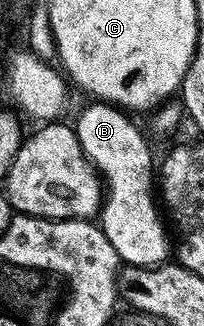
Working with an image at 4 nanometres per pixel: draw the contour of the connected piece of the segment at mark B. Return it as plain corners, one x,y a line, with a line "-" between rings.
106,102
88,104
74,122
73,131
103,182
105,195
98,213
99,226
123,264
148,267
163,264
169,258
170,237
164,233
166,227
156,200
152,151
129,114

